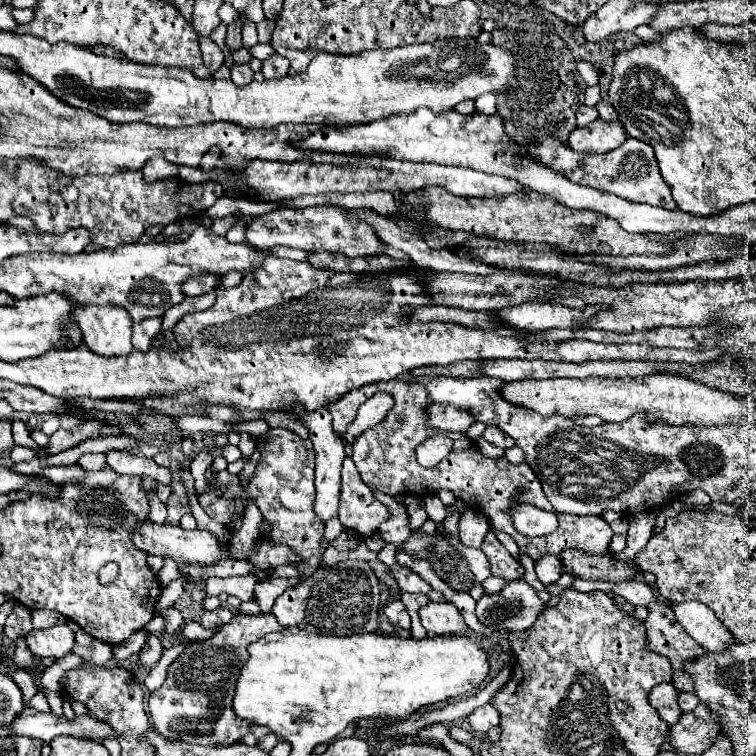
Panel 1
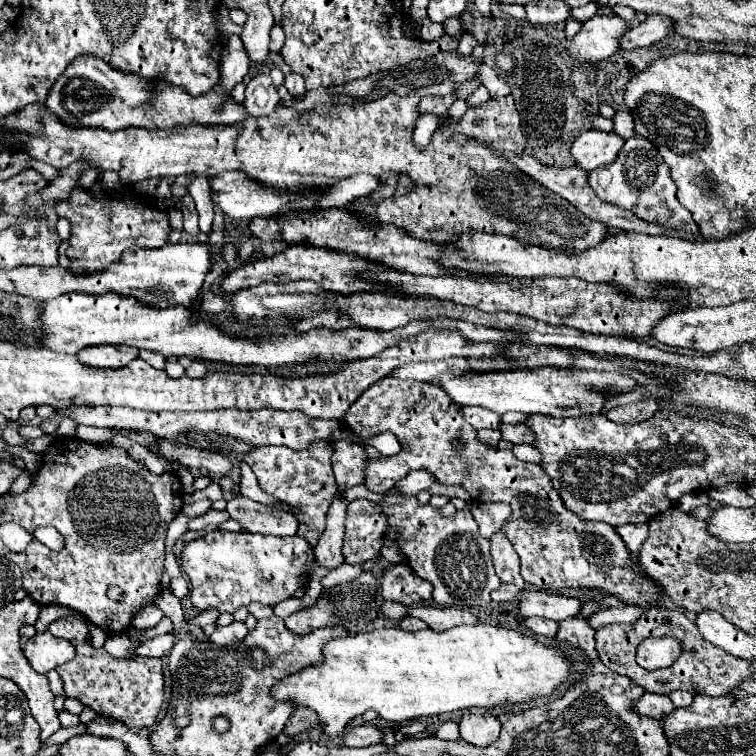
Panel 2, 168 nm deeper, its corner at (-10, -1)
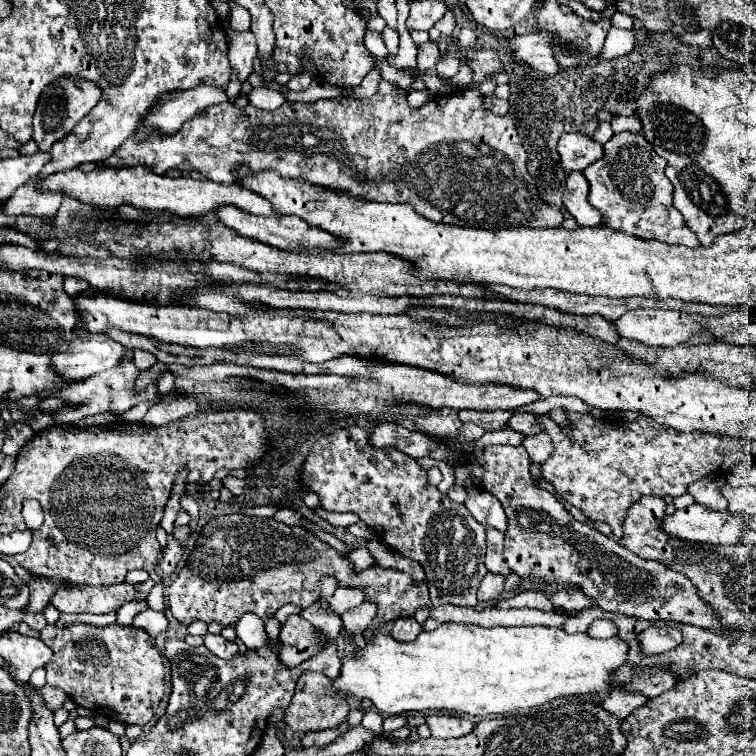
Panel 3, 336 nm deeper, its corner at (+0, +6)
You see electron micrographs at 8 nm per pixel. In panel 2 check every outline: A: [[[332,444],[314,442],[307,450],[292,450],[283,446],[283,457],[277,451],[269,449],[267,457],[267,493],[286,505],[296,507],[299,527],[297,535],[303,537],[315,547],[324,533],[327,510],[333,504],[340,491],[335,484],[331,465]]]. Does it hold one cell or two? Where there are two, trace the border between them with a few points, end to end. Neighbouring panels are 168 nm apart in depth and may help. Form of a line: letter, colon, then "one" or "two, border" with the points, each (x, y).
A: one

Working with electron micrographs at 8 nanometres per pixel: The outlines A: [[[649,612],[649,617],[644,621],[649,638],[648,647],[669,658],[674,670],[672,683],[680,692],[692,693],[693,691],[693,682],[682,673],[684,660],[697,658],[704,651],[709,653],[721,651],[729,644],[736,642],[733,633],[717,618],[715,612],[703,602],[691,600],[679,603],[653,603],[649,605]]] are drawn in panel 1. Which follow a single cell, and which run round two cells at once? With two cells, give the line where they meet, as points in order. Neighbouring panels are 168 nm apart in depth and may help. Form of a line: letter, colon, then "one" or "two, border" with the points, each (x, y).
A: two, border (668, 603), (669, 609), (677, 623), (704, 650)

